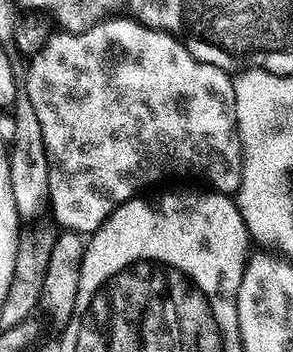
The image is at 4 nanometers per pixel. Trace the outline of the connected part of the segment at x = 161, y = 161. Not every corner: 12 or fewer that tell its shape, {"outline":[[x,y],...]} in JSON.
{"outline":[[127,16],[49,33],[26,96],[58,227],[163,178],[235,195],[233,75]]}

